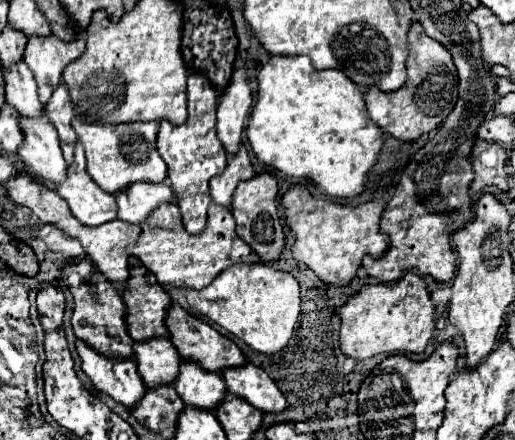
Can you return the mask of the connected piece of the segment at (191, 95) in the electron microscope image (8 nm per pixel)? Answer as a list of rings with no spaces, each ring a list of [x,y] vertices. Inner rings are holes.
[[[192,74],[188,78],[188,120],[180,126],[160,122],[158,130],[158,152],[162,160],[168,164],[168,178],[170,188],[176,194],[176,204],[182,212],[184,228],[188,234],[200,234],[206,226],[206,214],[208,206],[212,202],[208,192],[208,182],[212,176],[220,174],[226,166],[226,152],[216,140],[216,102],[218,94],[214,92],[214,86],[198,74]]]

